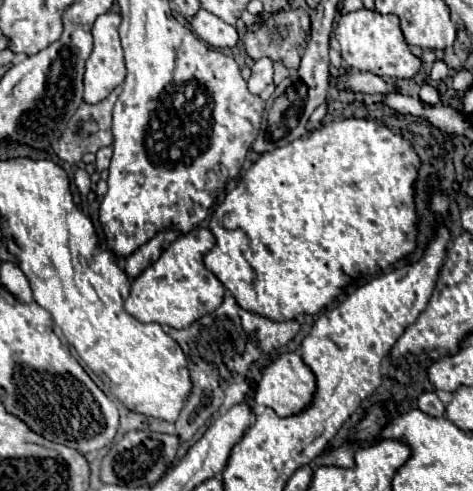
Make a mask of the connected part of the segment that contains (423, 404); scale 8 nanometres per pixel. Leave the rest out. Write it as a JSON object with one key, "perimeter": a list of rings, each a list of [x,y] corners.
{"perimeter":[[[425,391],[425,393],[419,395],[419,409],[425,411],[427,415],[431,415],[431,417],[443,417],[445,415],[445,405],[431,391]]]}

